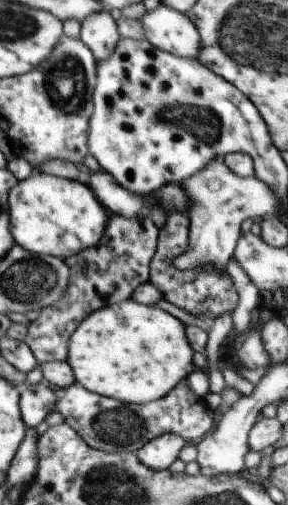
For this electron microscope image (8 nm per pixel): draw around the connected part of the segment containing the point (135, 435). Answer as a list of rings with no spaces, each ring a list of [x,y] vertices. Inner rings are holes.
[[[187,379],[161,399],[144,404],[123,403],[76,383],[64,391],[63,397],[54,405],[54,411],[63,415],[65,424],[73,427],[89,447],[107,452],[139,451],[145,443],[165,433],[177,433],[187,444],[199,443],[213,431],[217,417],[205,407],[204,400],[191,391]]]

